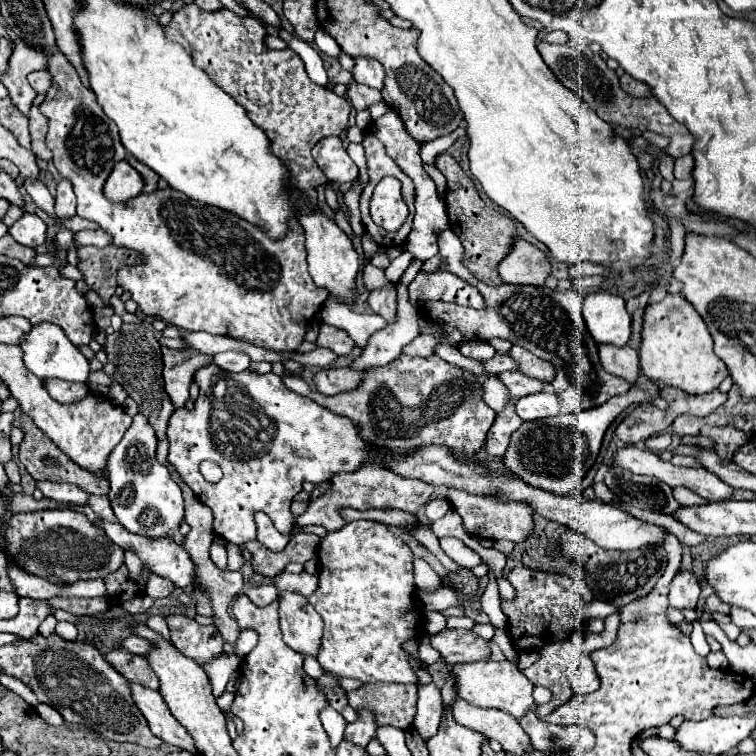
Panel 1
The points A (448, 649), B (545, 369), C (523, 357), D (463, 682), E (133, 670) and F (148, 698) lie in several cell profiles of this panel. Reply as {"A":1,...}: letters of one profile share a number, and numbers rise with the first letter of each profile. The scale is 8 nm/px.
{"A":1,"B":2,"C":2,"D":3,"E":4,"F":5}

